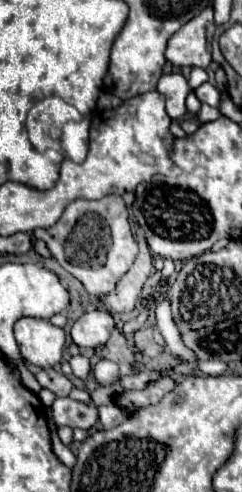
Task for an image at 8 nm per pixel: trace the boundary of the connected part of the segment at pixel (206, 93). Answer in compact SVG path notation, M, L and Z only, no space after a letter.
M202 83L194 93L196 93L196 97L198 97L202 103L208 103L208 105L212 105L212 107L216 107L218 101L220 101L218 89L216 89L214 85L210 85L210 83Z

